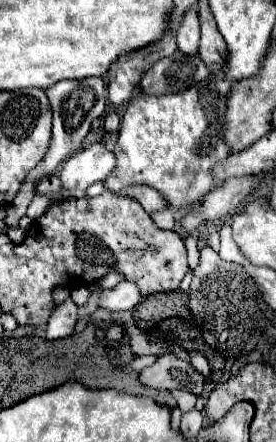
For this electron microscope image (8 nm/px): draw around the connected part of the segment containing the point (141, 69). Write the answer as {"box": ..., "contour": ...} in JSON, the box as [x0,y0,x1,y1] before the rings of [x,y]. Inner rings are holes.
{"box":[107,33,177,107],"contour":[[[167,33],[161,41],[119,57],[117,63],[113,63],[113,67],[107,73],[109,75],[107,91],[111,103],[115,107],[127,103],[131,99],[131,93],[137,89],[141,77],[145,75],[145,71],[149,71],[155,61],[171,57],[175,51],[177,51],[175,33]]]}

